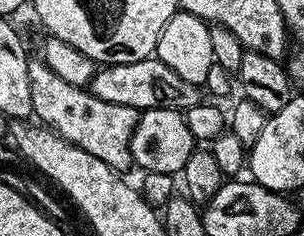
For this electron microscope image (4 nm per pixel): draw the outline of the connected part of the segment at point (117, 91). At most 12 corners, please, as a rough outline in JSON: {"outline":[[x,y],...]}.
{"outline":[[157,57],[95,70],[100,101],[184,113],[200,102]]}

